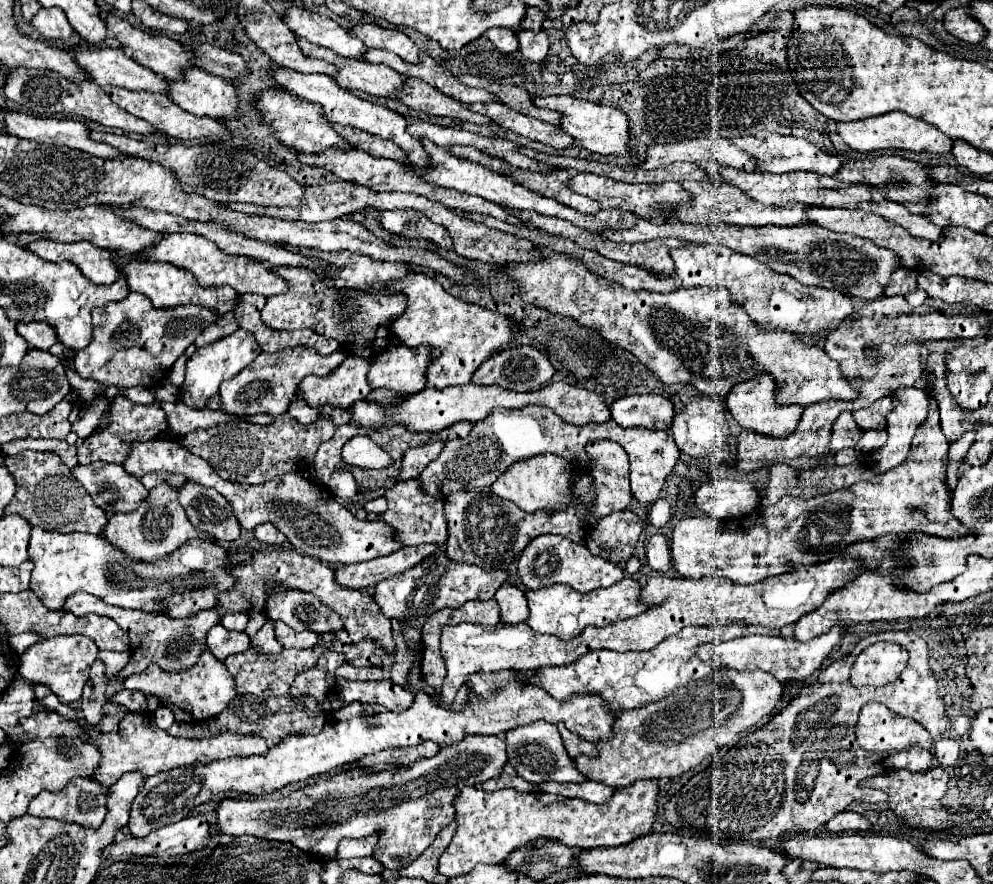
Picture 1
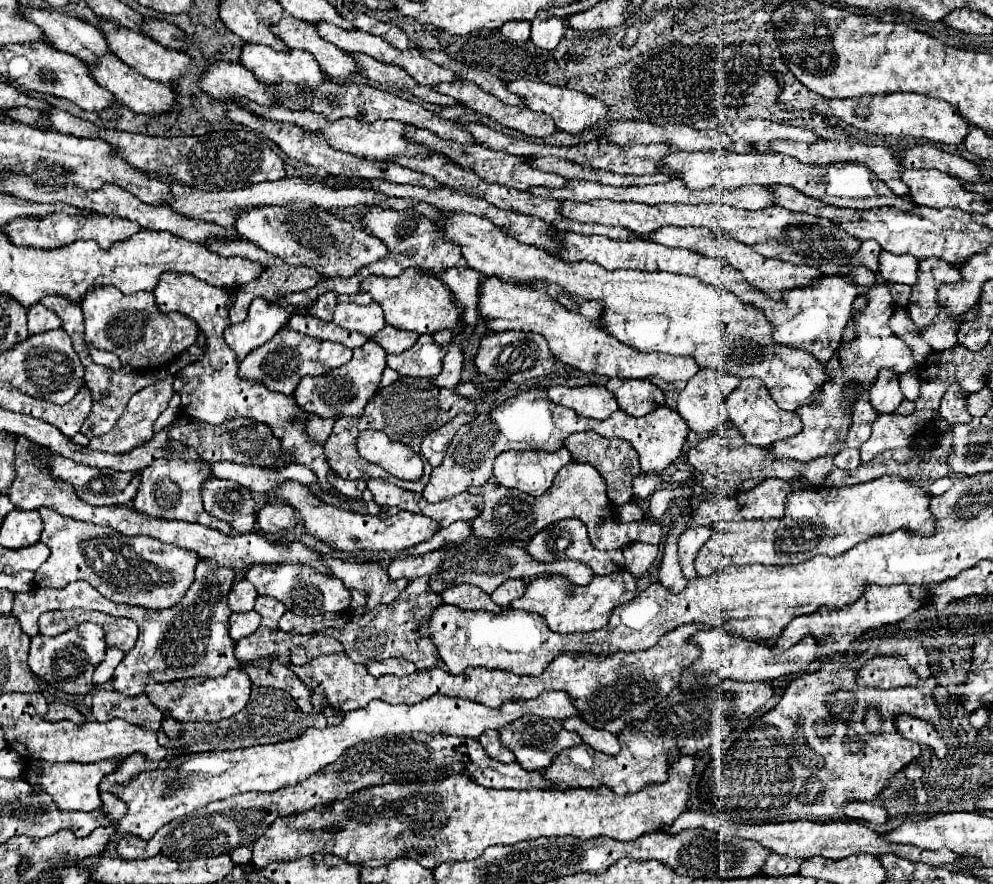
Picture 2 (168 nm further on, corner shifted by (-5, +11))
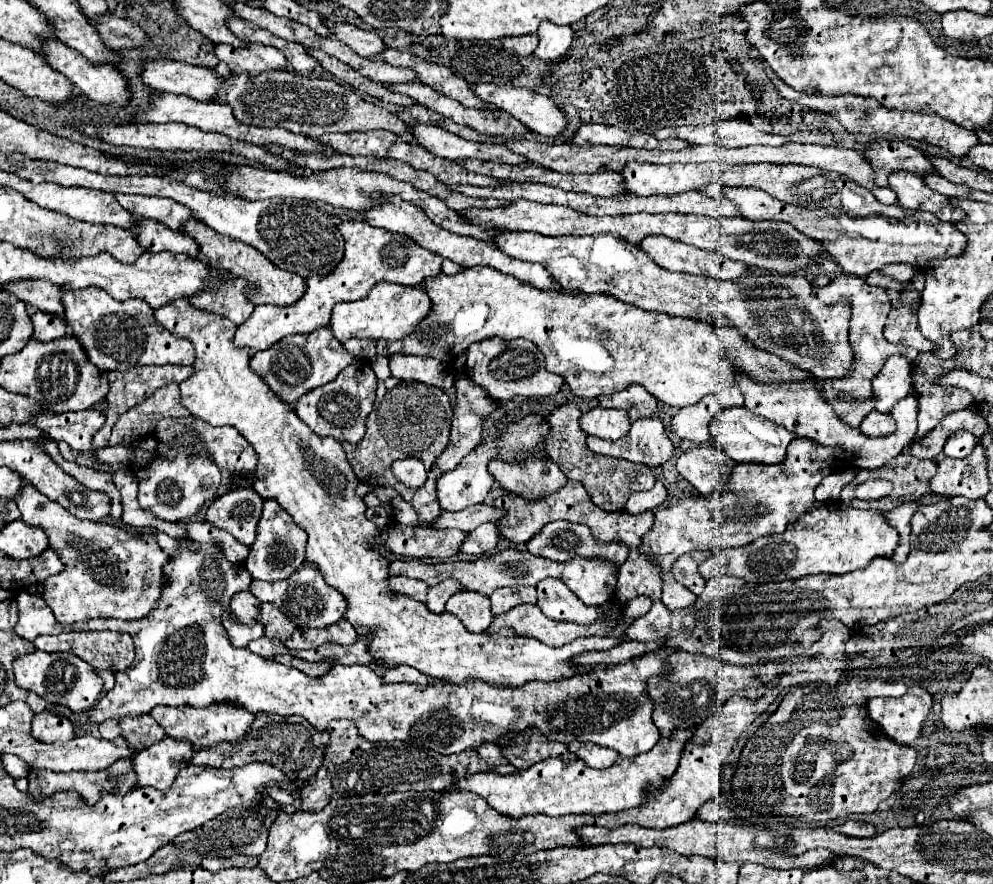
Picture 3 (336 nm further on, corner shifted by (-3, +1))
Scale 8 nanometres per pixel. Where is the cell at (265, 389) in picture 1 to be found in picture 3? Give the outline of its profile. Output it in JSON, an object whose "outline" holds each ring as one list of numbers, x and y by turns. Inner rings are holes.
{"outline":[[323,327,309,335,289,335,275,343,271,349,259,351,251,357,251,369,263,377,269,389,283,399,285,403,293,405,303,393,333,381,347,365,351,365,353,355,343,349,343,345,331,335,331,329]]}

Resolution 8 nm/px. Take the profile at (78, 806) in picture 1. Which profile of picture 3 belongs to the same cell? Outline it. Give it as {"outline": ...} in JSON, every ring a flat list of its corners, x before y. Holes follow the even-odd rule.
{"outline":[[119,759,115,761,111,767,103,769,103,771,83,771,83,773,53,773,53,771,41,771,41,769,31,769,29,775,29,793,33,795,33,799,45,799,51,797,55,793,77,793,87,805,93,805,99,799,101,791,109,791,109,793,127,793,131,789,137,787,137,779,135,779,135,771,133,771,133,763,129,759]]}

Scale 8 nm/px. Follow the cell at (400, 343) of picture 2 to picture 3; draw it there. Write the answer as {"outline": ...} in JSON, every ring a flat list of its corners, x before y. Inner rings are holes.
{"outline":[[473,267,463,269,459,275,447,277,441,273,439,277,427,279,423,283,427,295,433,301,433,309,427,317,433,317,433,331,417,329,413,335,401,341,377,341,377,355,391,357,393,353,405,355,421,355,435,357,439,361,453,361,475,341,499,337,505,341,513,339,531,339,539,351,543,351,547,359,547,371,563,375,569,389,581,399,595,399,599,395,615,393,619,389,629,387,631,383,639,383,645,387,655,399,685,407,693,405,705,395,719,393,731,387,733,369,741,369,749,373,759,383,777,383,777,381,805,381,811,375,789,365,787,361,769,355,761,349,755,349,737,329,715,327,709,323,697,323,693,319,677,319,657,311,643,311,639,307,631,307,629,303,621,303,611,295,573,295,567,291,551,293,531,287,529,283,521,283,511,275,499,273,491,267]]}

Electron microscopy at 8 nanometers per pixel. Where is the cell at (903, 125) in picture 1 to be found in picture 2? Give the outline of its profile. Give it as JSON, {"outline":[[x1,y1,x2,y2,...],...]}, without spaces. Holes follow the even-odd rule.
{"outline":[[879,93,879,95,861,95,851,99,829,99,833,115,845,123,865,129,875,135,893,135,893,137,917,137,929,139,933,143,957,145,963,143,971,125,969,121,949,103,917,93]]}

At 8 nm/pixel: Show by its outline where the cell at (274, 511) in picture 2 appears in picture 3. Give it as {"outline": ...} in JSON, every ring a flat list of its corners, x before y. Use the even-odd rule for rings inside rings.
{"outline":[[267,499,263,503,263,513,257,523,257,539,251,545,249,557,245,559,245,567,253,579,261,581,287,579,305,561,305,543,307,533,289,517,289,513,283,507,279,507,277,501]]}

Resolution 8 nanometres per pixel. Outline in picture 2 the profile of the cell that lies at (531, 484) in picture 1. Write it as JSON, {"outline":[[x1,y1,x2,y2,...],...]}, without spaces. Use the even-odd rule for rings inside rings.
{"outline":[[565,447,557,449,555,453,505,451,495,459,493,475,503,487,519,489,523,493,539,497,551,487,557,471,569,461,571,455]]}

